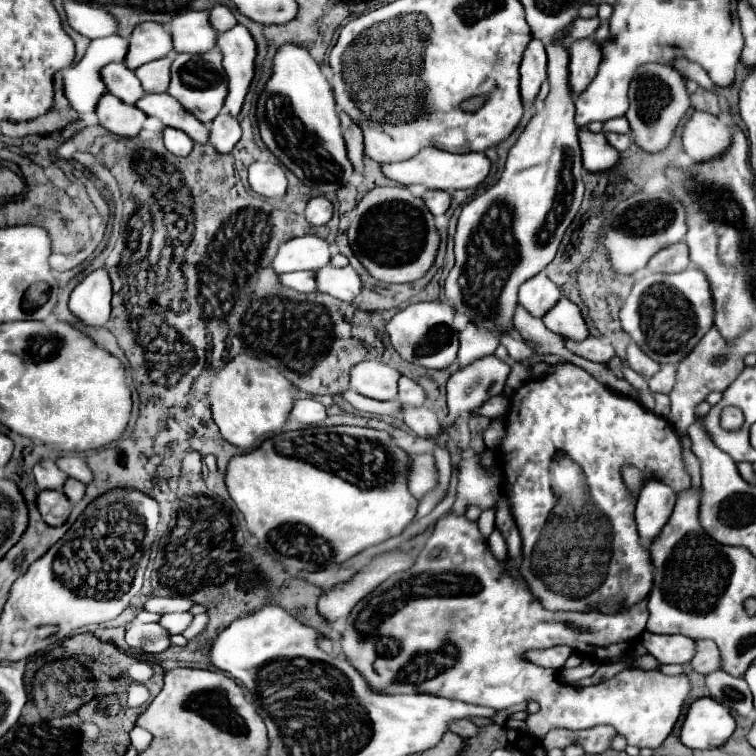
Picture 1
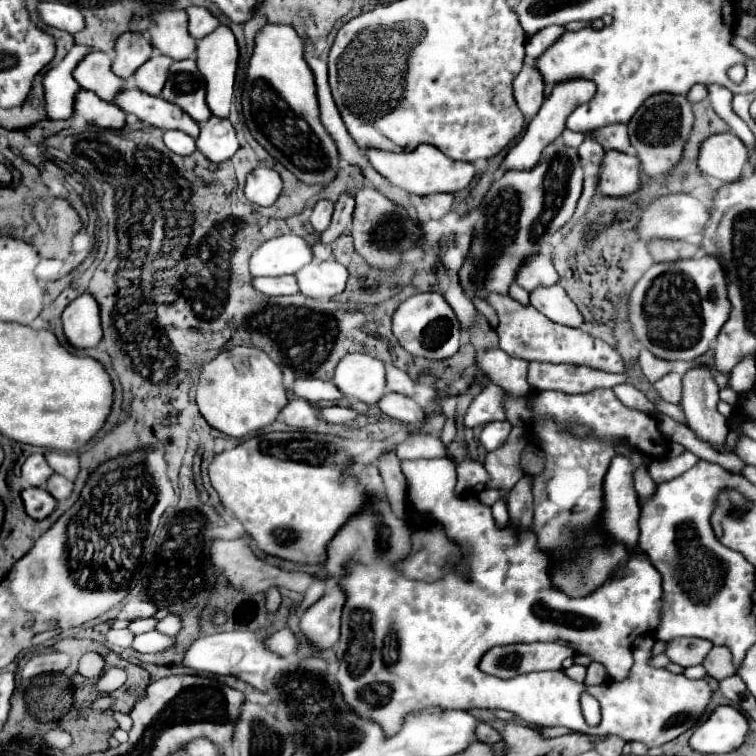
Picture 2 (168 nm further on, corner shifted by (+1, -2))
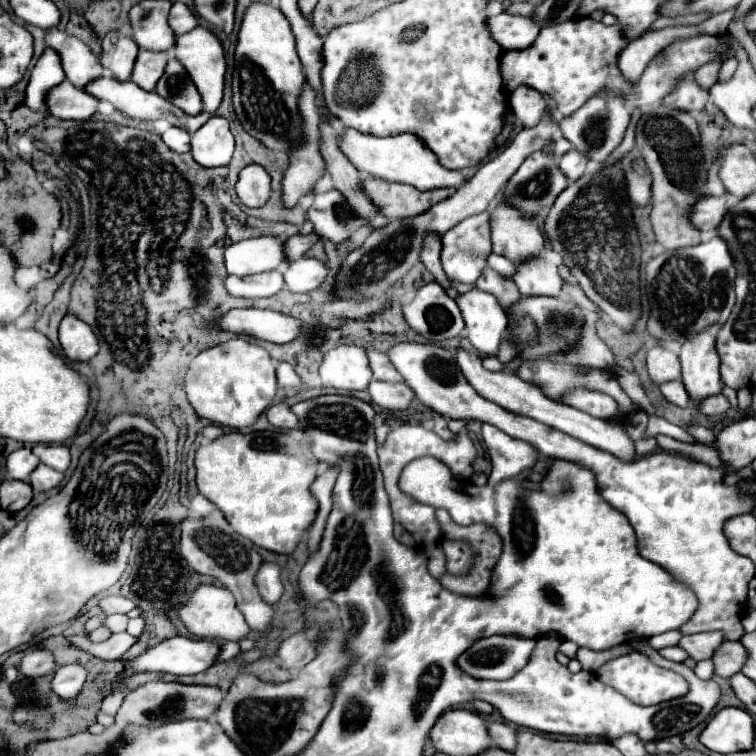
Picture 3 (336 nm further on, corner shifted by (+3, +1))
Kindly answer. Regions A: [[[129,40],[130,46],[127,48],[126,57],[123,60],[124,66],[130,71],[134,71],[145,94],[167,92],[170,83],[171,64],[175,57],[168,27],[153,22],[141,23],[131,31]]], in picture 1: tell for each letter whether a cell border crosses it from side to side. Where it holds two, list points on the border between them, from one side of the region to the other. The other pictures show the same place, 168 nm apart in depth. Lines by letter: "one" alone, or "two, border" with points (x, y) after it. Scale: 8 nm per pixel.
A: two, border (172, 52), (160, 58), (150, 60), (134, 71)

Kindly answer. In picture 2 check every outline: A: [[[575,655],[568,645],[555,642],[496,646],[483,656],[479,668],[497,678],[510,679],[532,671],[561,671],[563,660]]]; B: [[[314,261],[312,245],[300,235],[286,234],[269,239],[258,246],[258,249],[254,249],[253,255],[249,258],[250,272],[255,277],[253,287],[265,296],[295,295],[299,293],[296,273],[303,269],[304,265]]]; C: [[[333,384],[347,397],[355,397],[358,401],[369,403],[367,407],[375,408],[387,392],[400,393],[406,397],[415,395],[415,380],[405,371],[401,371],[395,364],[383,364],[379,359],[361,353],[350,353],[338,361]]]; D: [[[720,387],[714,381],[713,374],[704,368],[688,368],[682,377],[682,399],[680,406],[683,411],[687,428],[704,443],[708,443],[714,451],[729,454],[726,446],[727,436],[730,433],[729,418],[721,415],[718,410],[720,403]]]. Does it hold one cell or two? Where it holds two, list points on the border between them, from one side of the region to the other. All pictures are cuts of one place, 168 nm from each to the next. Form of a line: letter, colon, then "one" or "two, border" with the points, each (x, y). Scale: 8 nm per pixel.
A: one
B: two, border (295, 274), (275, 276), (255, 277)
C: two, border (385, 364), (385, 387), (387, 391)
D: one

